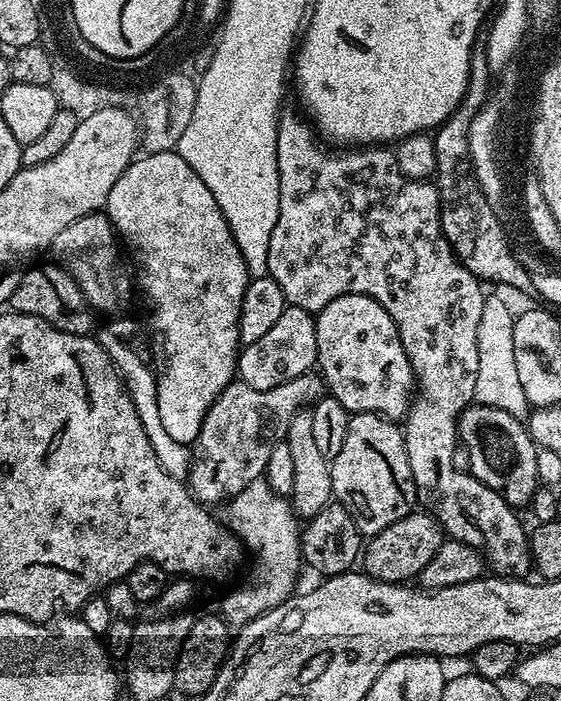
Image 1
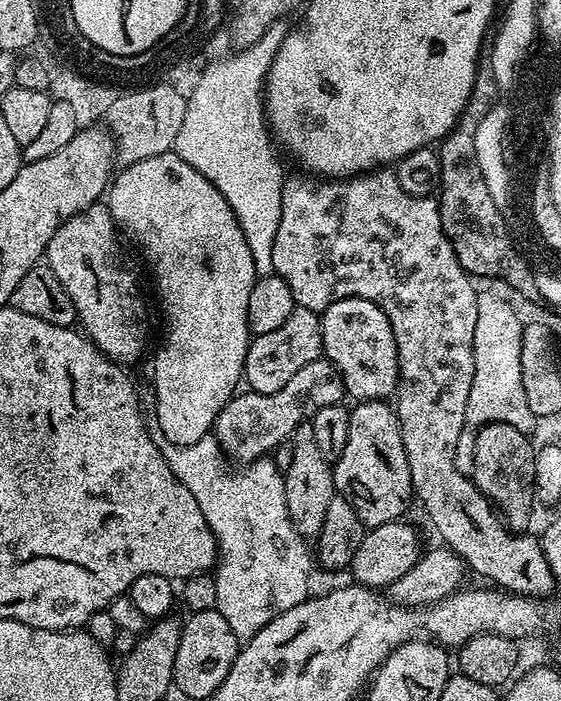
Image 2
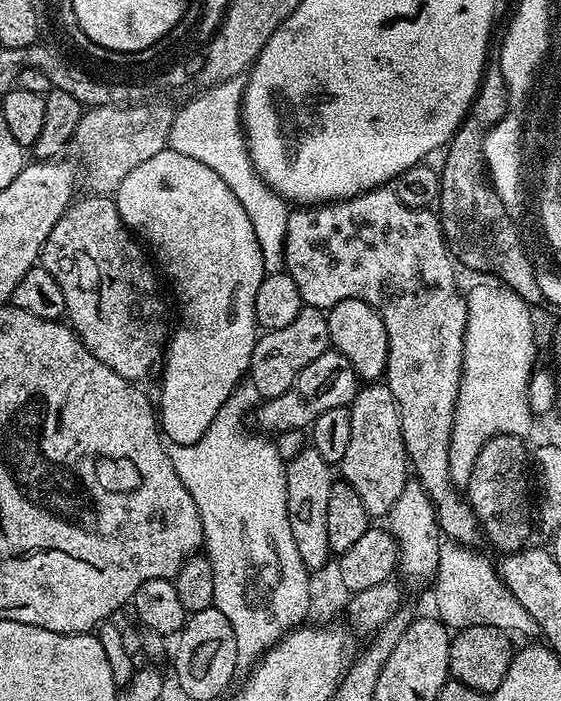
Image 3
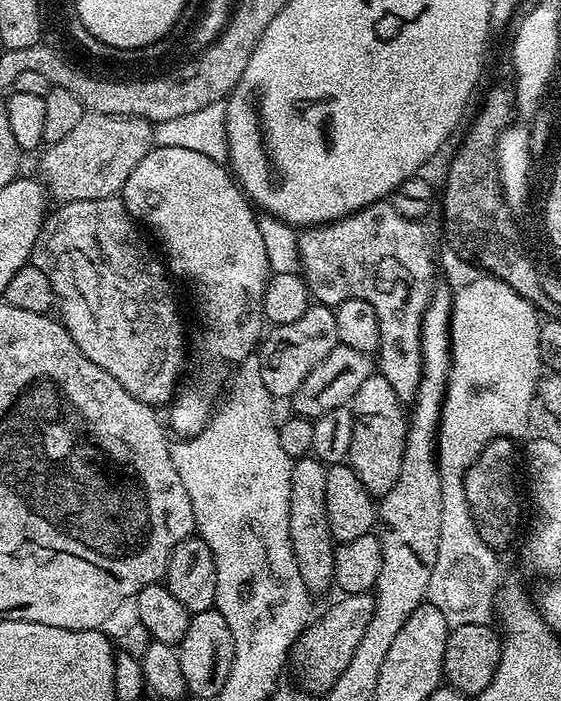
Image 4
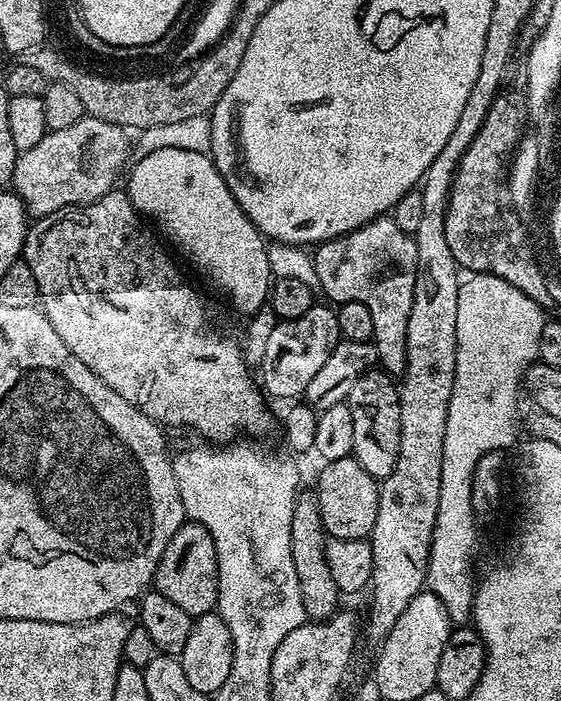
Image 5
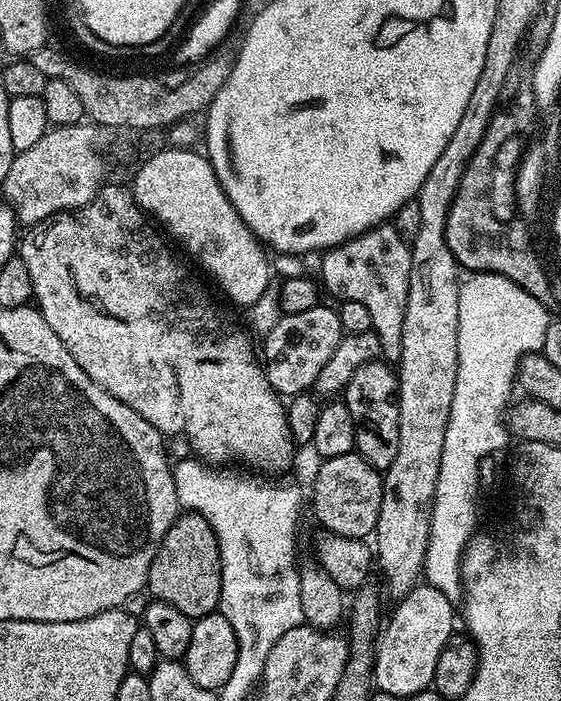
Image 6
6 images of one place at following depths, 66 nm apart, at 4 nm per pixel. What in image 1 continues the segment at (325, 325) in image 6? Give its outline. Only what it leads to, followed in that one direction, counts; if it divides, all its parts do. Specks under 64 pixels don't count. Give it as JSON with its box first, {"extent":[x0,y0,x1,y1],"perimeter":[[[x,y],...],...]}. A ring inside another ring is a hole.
{"extent":[238,306,317,390],"perimeter":[[[286,306],[282,310],[282,318],[274,322],[274,327],[264,337],[258,338],[258,342],[253,344],[243,345],[238,357],[238,376],[243,384],[254,390],[274,390],[274,386],[282,386],[313,371],[317,354],[315,315],[301,308]]]}

